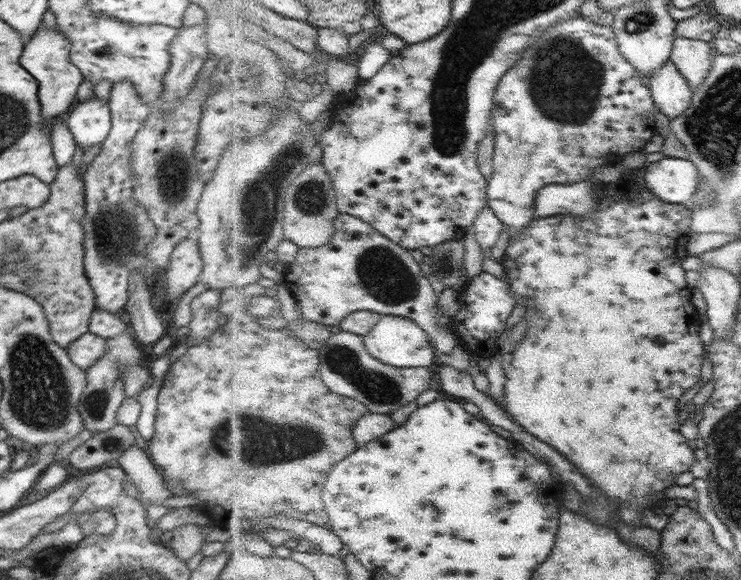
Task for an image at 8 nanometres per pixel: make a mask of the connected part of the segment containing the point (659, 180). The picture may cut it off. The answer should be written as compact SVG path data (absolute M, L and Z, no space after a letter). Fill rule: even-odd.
M666 157L653 163L645 172L654 192L662 201L682 204L694 196L698 186L697 166L682 158Z

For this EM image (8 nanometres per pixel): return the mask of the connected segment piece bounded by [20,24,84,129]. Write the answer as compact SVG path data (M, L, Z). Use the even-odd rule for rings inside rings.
M40 24L34 36L24 43L20 56L20 65L30 72L38 83L38 98L41 104L42 122L49 127L56 119L66 116L79 102L77 98L78 86L84 80L83 74L77 66L70 62L70 38L62 34L62 28L56 26L48 30L48 26Z

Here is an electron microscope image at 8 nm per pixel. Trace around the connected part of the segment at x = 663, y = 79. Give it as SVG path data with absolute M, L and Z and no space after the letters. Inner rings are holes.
M673 59L649 81L655 103L670 120L678 118L692 106L694 89L685 76L682 76L682 72L674 66Z

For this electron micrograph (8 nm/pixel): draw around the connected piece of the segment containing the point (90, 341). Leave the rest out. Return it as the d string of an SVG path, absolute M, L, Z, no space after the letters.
M90 331L82 334L78 340L74 340L70 346L66 346L66 352L74 364L83 371L88 370L94 362L100 360L106 354L106 339L92 334Z

